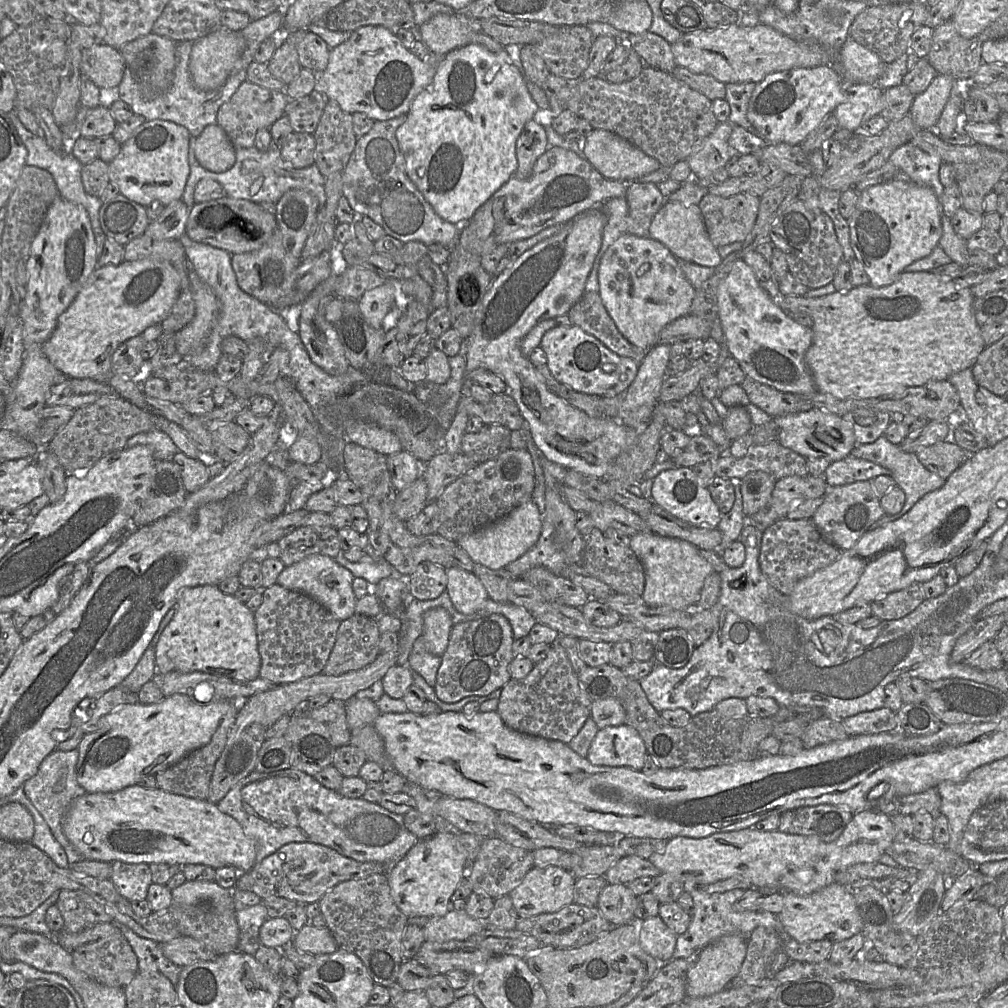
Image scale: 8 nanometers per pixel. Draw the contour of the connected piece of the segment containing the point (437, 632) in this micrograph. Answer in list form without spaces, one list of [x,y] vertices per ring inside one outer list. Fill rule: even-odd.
[[[443,607],[432,608],[424,614],[422,635],[431,654],[442,657],[453,626],[451,615]]]

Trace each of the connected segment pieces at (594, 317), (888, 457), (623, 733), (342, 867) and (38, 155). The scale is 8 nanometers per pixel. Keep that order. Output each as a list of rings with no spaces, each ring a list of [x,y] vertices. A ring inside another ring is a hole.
[[[584,292],[570,308],[568,316],[574,325],[596,337],[619,356],[632,358],[639,364],[645,358],[648,350],[630,343],[619,332],[598,292]]]
[[[884,436],[879,437],[876,441],[869,444],[856,444],[849,456],[865,459],[887,468],[890,470],[890,475],[895,484],[905,493],[905,503],[902,510],[894,515],[884,514],[871,525],[870,530],[881,527],[885,521],[890,522],[898,519],[907,513],[925,494],[941,488],[946,482],[946,479],[924,467],[915,452],[909,453],[903,451],[899,445],[891,443]]]
[[[622,724],[599,729],[586,758],[595,766],[642,771],[646,756],[647,749],[639,733],[630,725]]]
[[[288,843],[250,870],[240,873],[235,888],[254,892],[262,900],[276,896],[294,900],[298,904],[308,904],[319,902],[330,889],[341,882],[384,873],[385,867],[381,863],[359,862],[320,844]]]
[[[14,109],[7,114],[9,115],[9,118],[16,128],[20,139],[27,149],[28,154],[26,158],[26,165],[35,166],[47,170],[53,176],[60,196],[70,202],[79,204],[85,208],[89,216],[91,228],[96,241],[96,255],[98,259],[98,256],[101,254],[107,238],[101,228],[99,220],[99,210],[102,202],[99,197],[95,197],[86,193],[82,184],[81,177],[83,165],[72,155],[71,151],[69,151],[69,146],[64,145],[65,151],[55,151],[47,144],[45,138],[38,137],[30,132],[28,129],[26,129],[19,120],[16,111],[17,110]]]

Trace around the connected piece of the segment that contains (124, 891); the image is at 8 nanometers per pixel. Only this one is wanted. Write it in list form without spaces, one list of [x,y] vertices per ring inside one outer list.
[[[111,863],[110,880],[121,896],[129,901],[147,898],[152,882],[151,870],[147,863]]]

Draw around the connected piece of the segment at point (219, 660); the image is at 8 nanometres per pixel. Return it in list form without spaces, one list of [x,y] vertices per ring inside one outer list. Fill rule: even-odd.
[[[208,584],[183,589],[175,604],[175,615],[163,630],[155,646],[155,664],[156,673],[204,672],[238,681],[250,681],[258,678],[261,657],[258,650],[254,613],[235,596],[222,592],[218,585]]]

